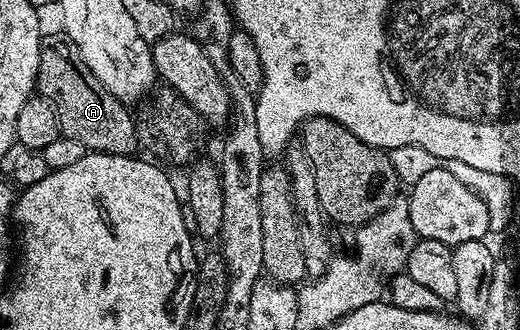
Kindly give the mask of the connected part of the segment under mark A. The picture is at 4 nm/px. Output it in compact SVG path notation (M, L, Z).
M45 35L41 42L35 91L49 100L60 123L60 135L74 139L88 152L105 152L115 156L131 156L136 148L136 126L120 100L82 62L82 54L63 35Z

